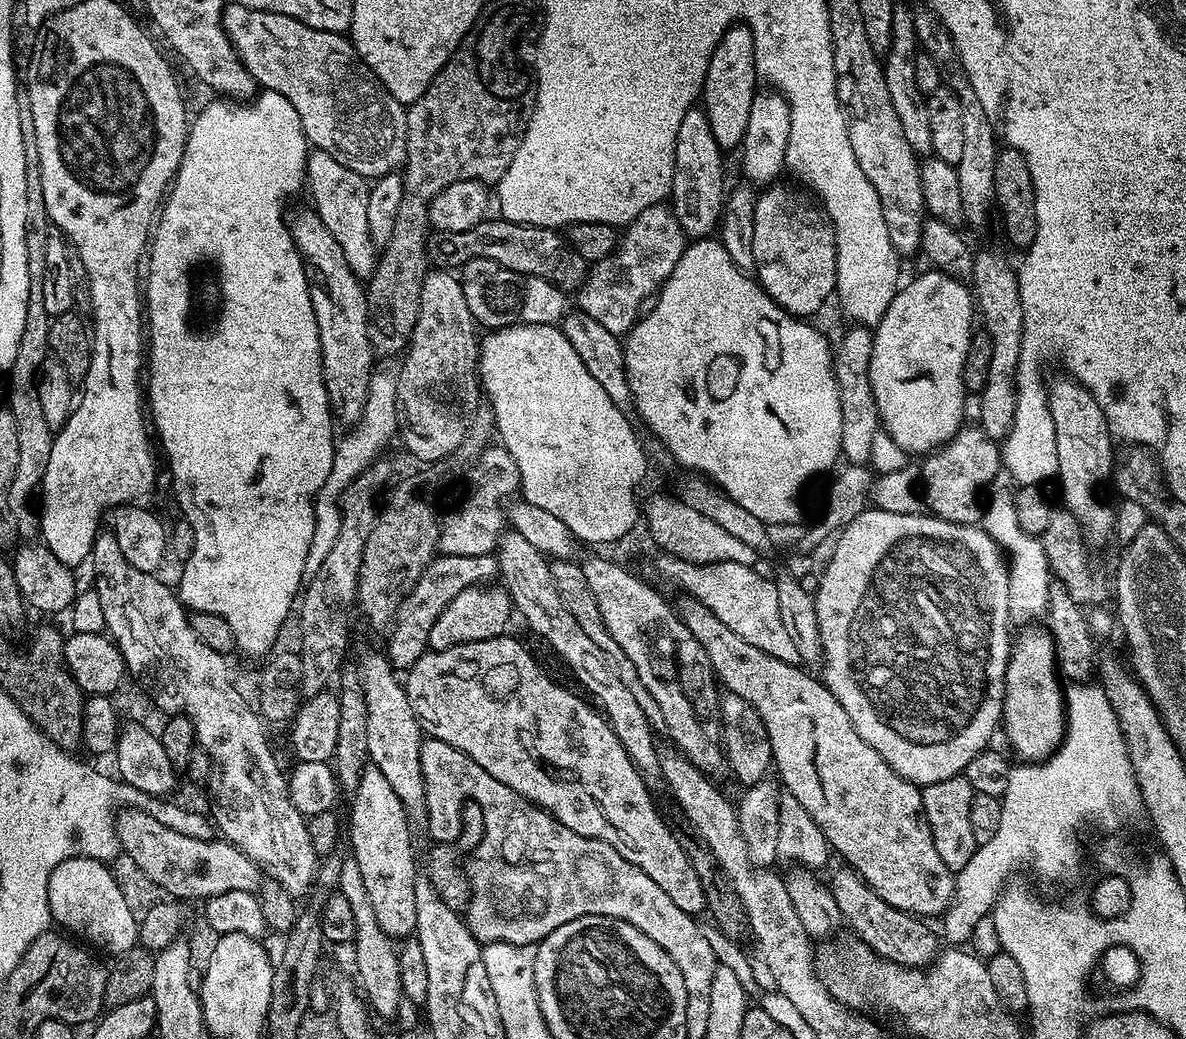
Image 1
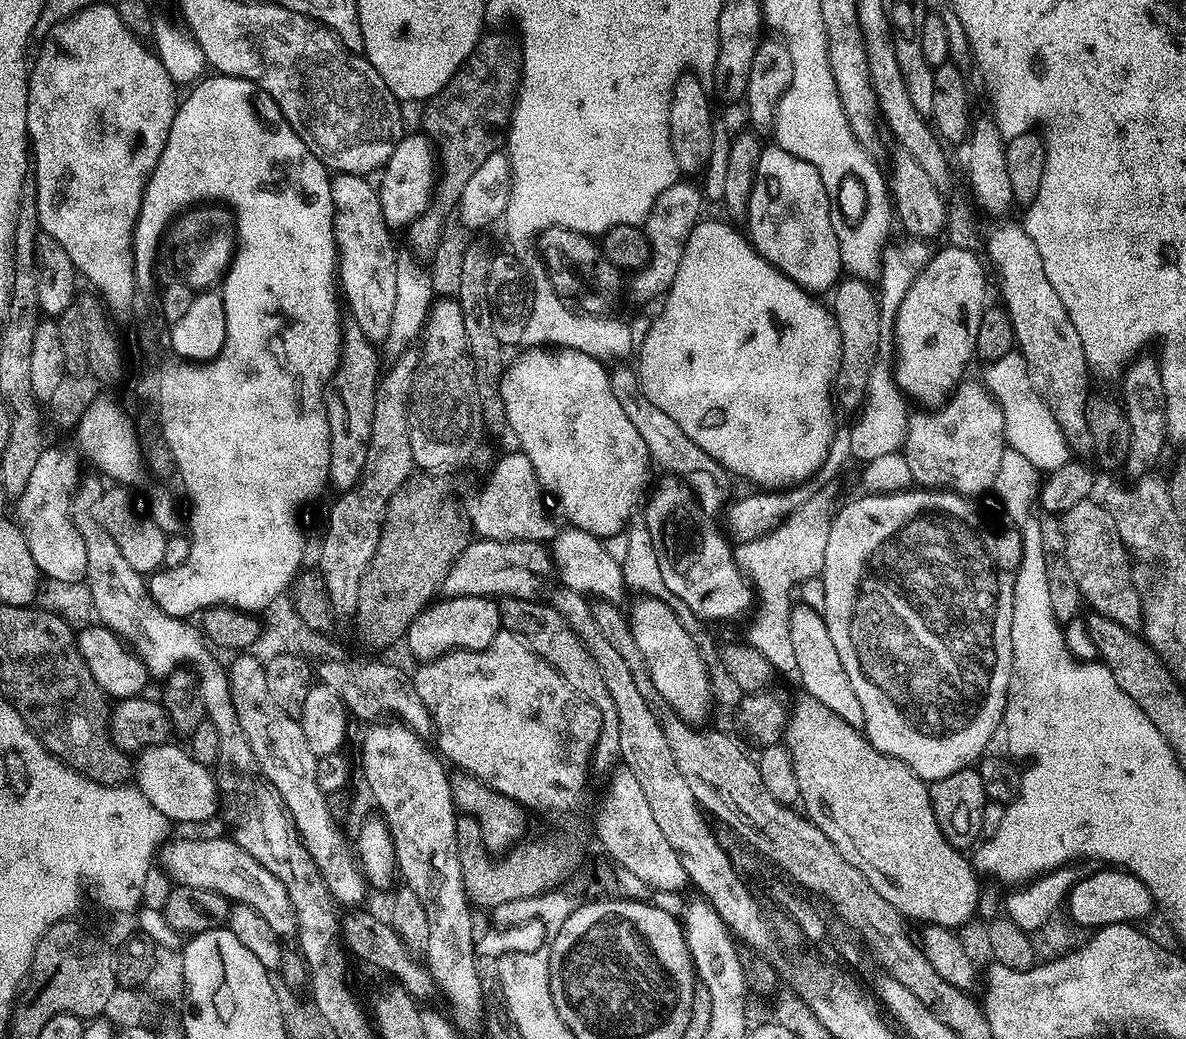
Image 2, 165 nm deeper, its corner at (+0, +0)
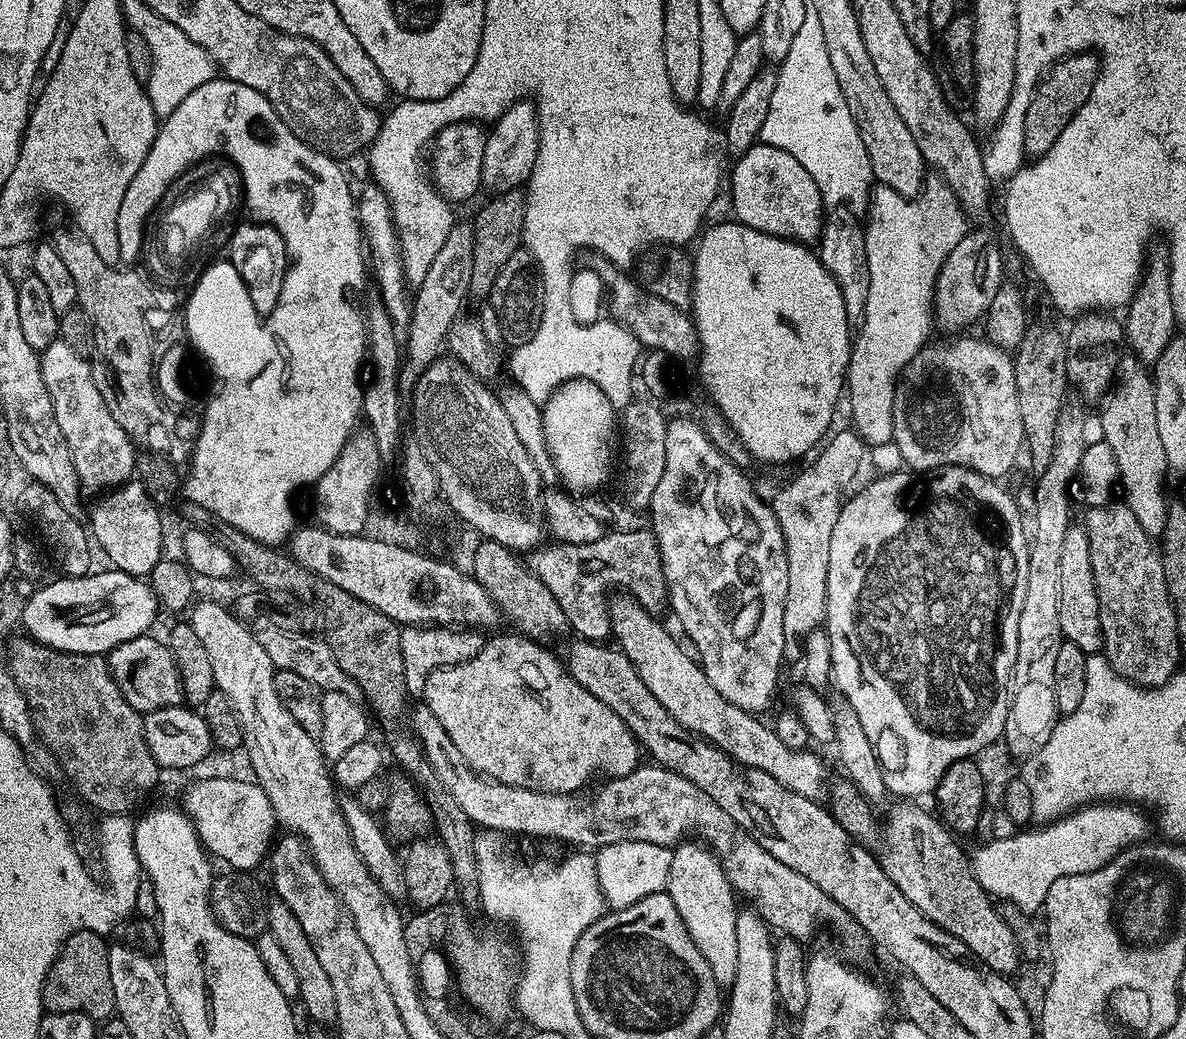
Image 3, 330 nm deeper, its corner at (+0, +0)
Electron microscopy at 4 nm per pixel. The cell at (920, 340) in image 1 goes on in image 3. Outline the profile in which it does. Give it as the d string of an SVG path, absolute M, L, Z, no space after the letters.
M965 231L964 236L958 242L958 246L954 246L954 250L950 250L950 254L942 262L940 273L936 279L936 290L934 293L934 320L937 325L940 324L944 328L960 328L956 330L964 330L967 324L972 324L981 319L984 311L990 306L990 298L994 298L994 294L998 294L1000 285L1005 279L1004 276L1004 260L1000 257L1000 244L988 232L972 232Z

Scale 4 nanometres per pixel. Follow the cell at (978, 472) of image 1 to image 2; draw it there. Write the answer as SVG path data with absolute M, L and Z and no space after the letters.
M971 378L956 385L954 391L933 412L913 411L908 417L908 429L904 435L903 454L910 465L910 474L917 485L959 492L960 495L976 498L979 492L989 491L994 478L998 478L998 465L1006 447L1004 439L1004 411L996 397Z

